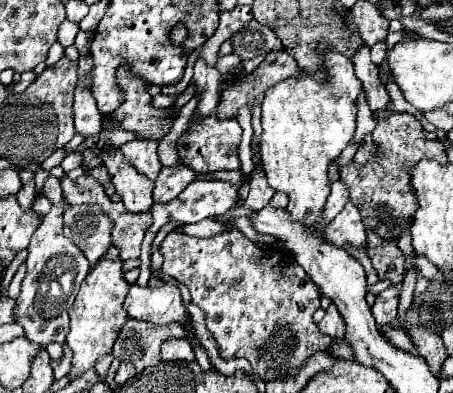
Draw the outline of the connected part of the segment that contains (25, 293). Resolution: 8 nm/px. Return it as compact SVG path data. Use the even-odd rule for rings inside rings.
M53 206L48 215L44 215L28 245L28 273L16 299L16 323L24 327L26 339L40 345L48 345L50 341L64 343L68 329L68 307L74 303L80 281L88 275L90 269L84 253L62 235L62 227L63 211Z

